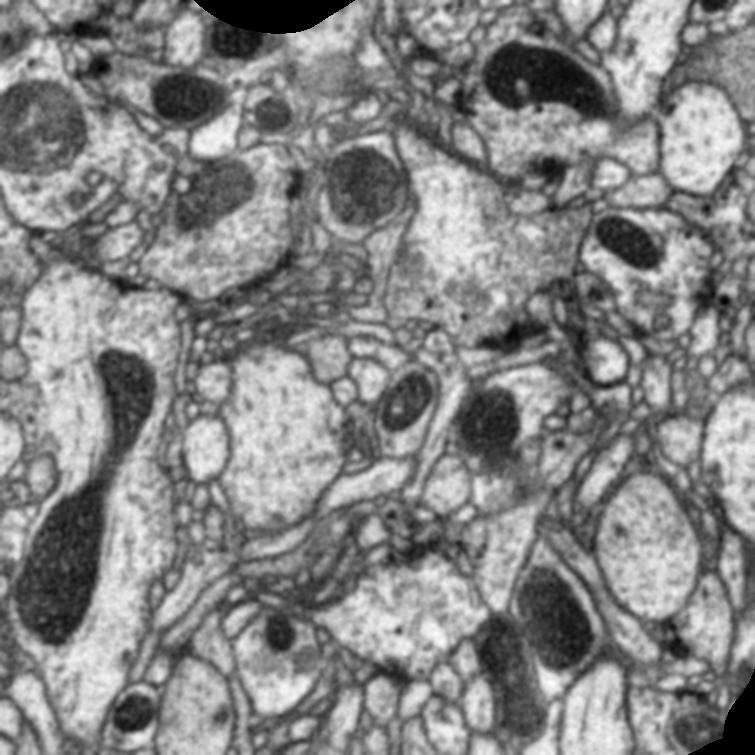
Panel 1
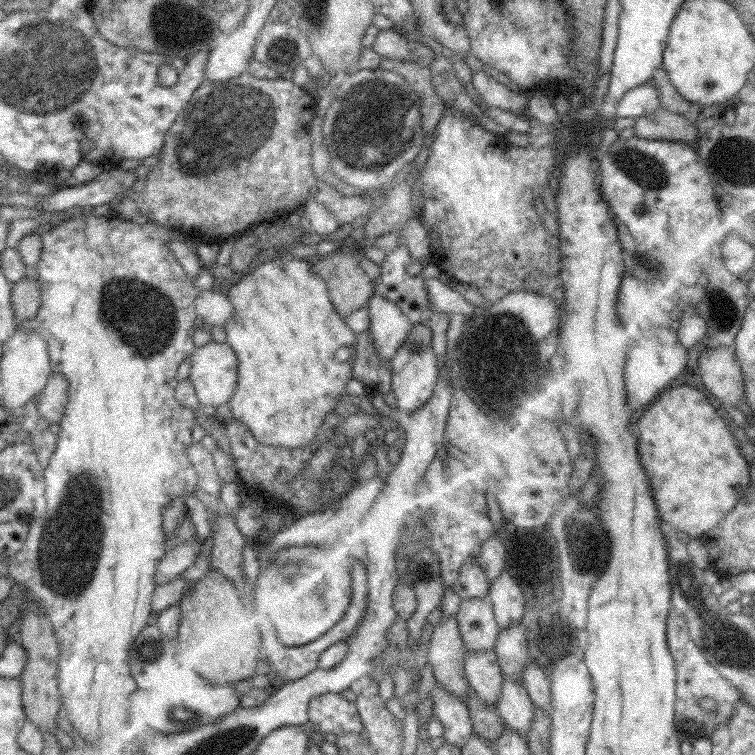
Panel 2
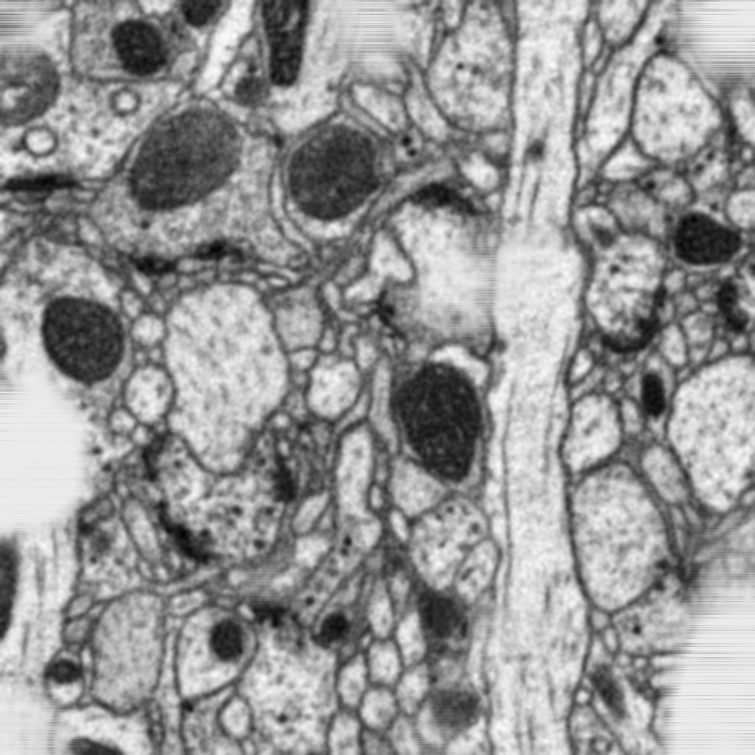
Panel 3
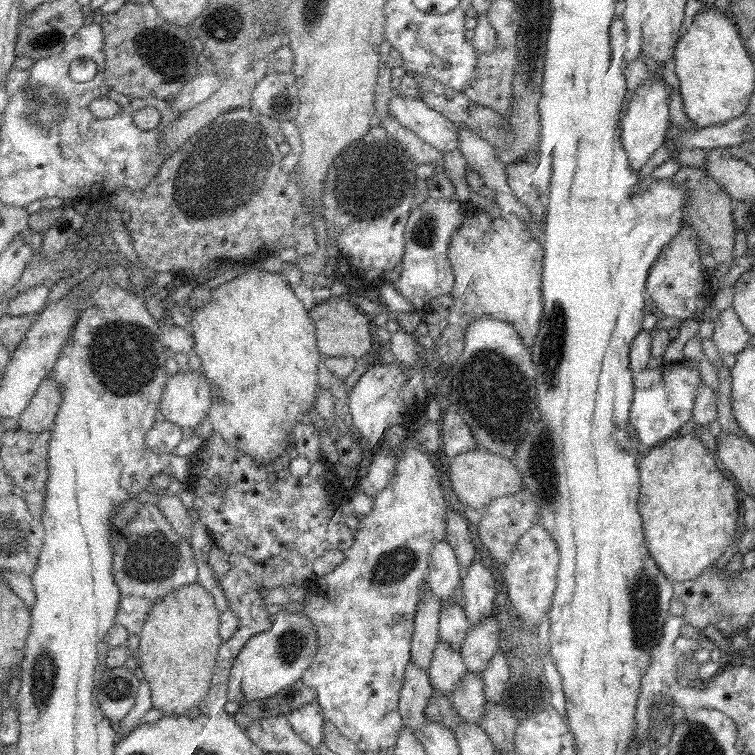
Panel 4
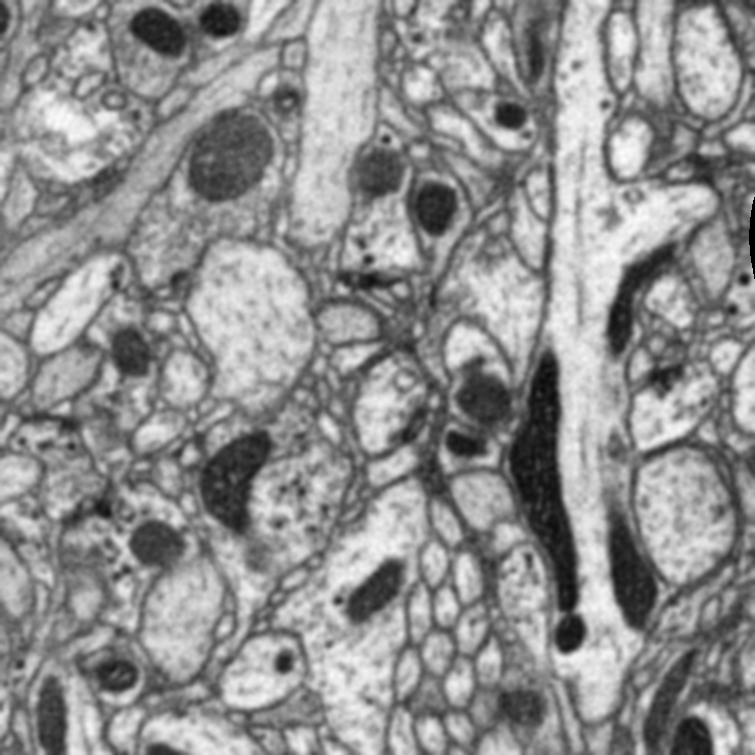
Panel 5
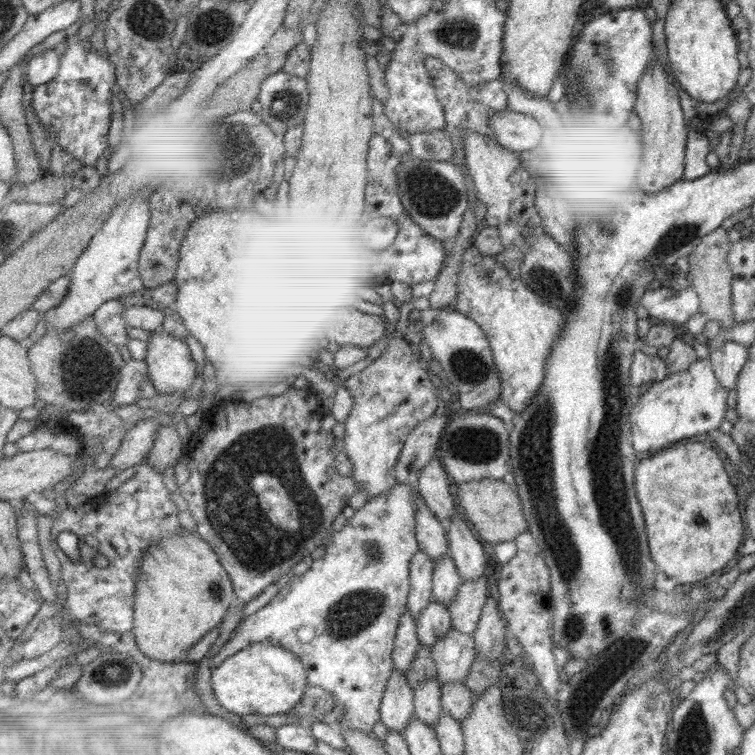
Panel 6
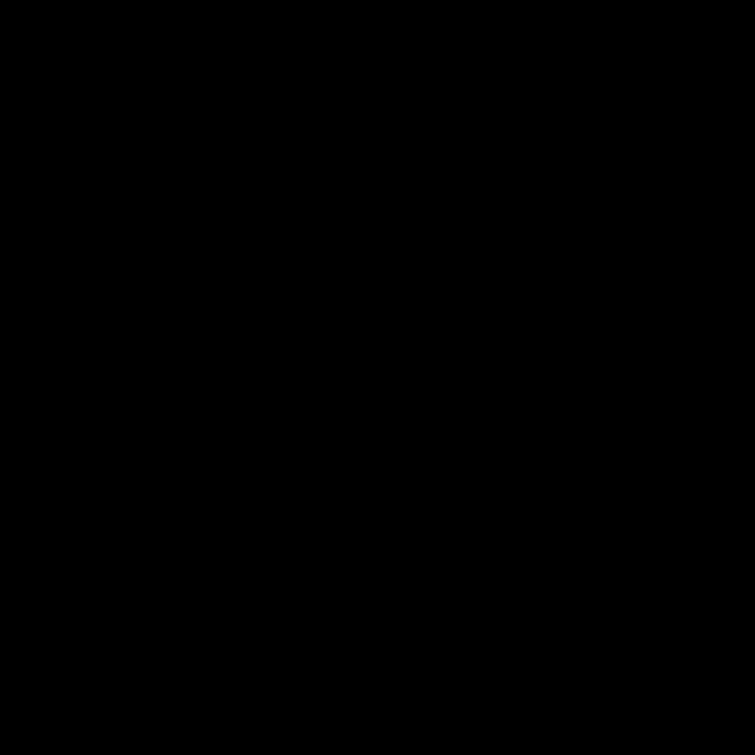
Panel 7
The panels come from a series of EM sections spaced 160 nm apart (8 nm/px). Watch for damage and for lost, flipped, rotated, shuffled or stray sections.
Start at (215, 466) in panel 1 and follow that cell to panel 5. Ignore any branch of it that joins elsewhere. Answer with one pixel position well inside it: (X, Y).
(185, 379)

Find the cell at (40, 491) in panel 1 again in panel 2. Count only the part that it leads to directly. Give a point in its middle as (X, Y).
(55, 398)

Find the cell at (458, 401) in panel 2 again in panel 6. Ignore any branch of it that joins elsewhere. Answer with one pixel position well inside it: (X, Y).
(490, 505)

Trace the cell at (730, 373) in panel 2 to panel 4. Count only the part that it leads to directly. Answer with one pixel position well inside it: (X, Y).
(739, 456)

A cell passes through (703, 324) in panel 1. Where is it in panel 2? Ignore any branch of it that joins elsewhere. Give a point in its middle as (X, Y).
(737, 255)

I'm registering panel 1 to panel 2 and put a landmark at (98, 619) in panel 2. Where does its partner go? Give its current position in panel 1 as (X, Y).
(80, 681)

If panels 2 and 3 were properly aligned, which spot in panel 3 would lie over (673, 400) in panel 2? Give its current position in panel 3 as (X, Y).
(595, 477)

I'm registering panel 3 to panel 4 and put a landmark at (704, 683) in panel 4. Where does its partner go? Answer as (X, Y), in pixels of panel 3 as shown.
(635, 709)

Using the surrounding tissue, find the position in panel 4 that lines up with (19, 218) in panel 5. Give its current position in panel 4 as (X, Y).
(13, 228)

